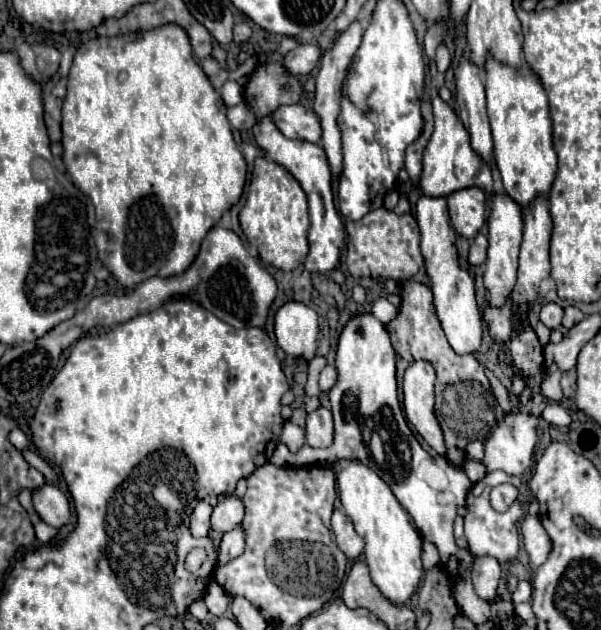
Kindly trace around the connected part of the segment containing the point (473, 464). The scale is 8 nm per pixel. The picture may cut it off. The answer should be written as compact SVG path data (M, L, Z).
M470 458L465 459L462 469L464 469L464 472L473 483L480 481L486 473L486 468L481 462L474 461Z

